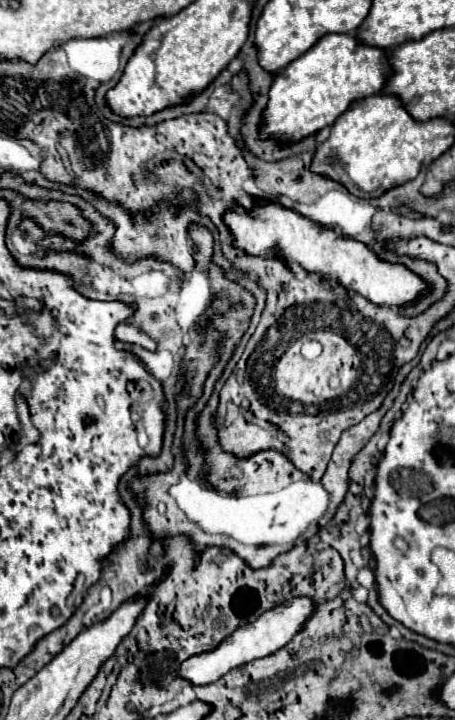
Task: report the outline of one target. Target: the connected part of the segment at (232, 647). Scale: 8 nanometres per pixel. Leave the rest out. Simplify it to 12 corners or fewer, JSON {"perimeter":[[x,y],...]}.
{"perimeter":[[293,598],[183,660],[193,686],[283,648],[313,612]]}

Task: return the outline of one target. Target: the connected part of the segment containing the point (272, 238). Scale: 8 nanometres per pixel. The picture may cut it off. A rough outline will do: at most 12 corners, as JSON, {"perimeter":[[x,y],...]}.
{"perimeter":[[277,202],[227,212],[235,246],[293,258],[375,304],[427,294],[405,266]]}

